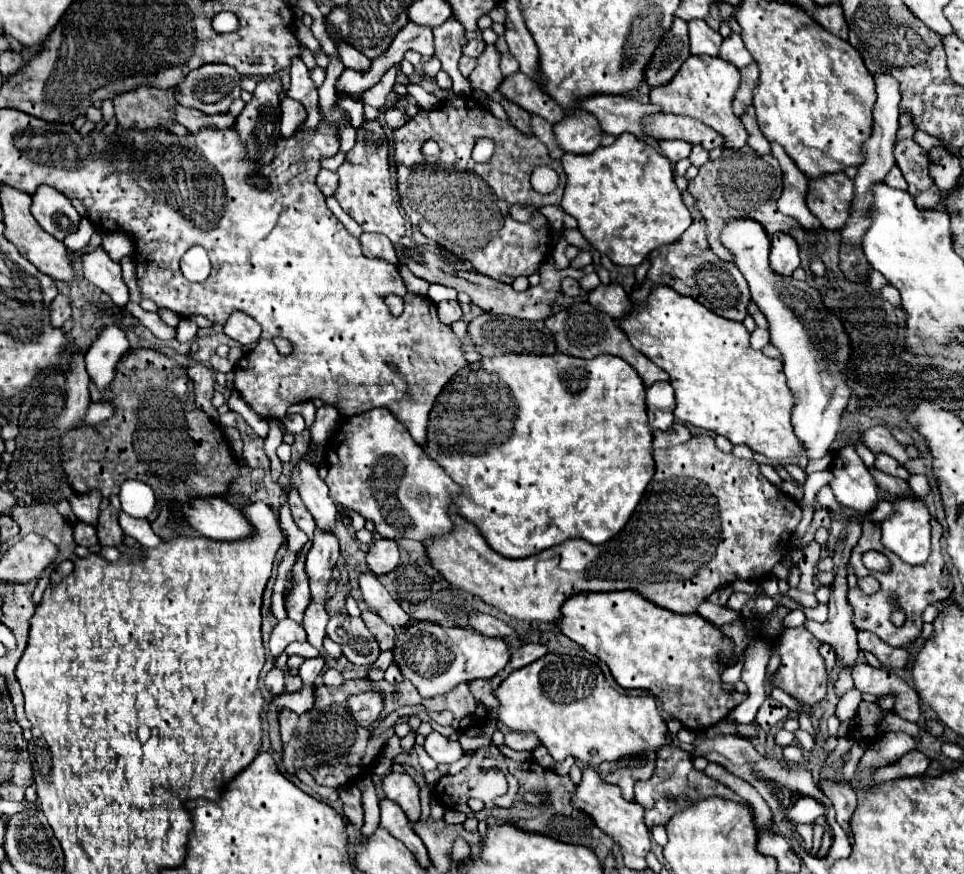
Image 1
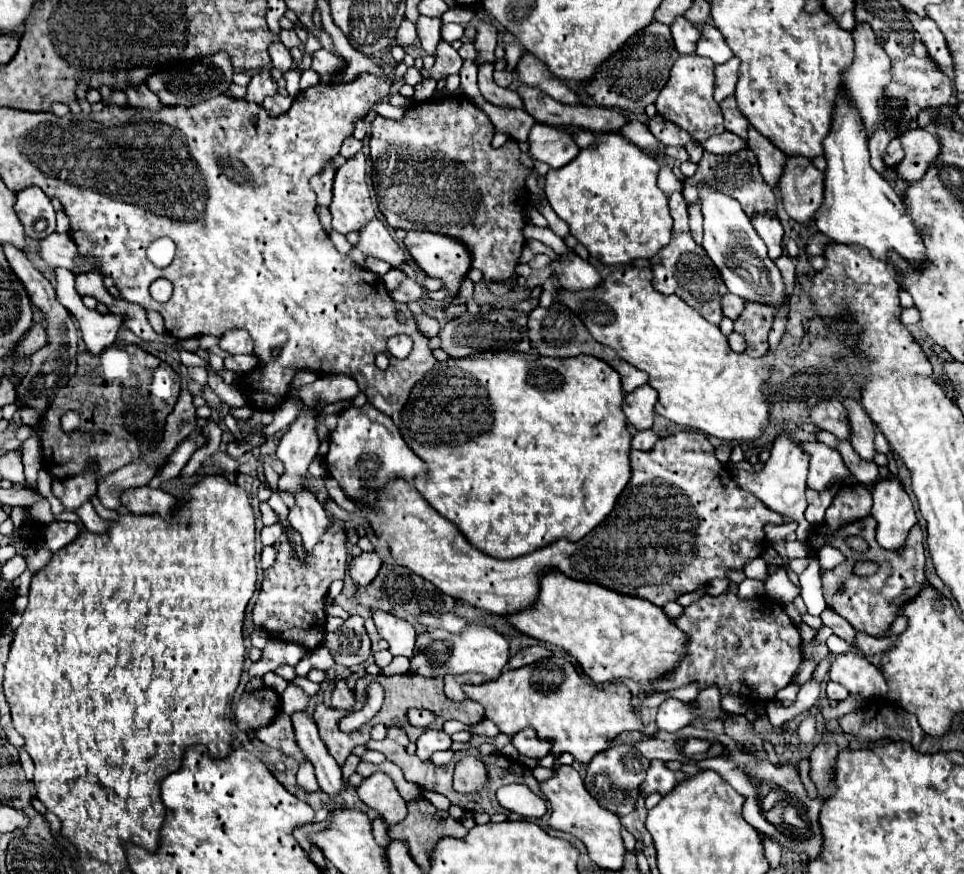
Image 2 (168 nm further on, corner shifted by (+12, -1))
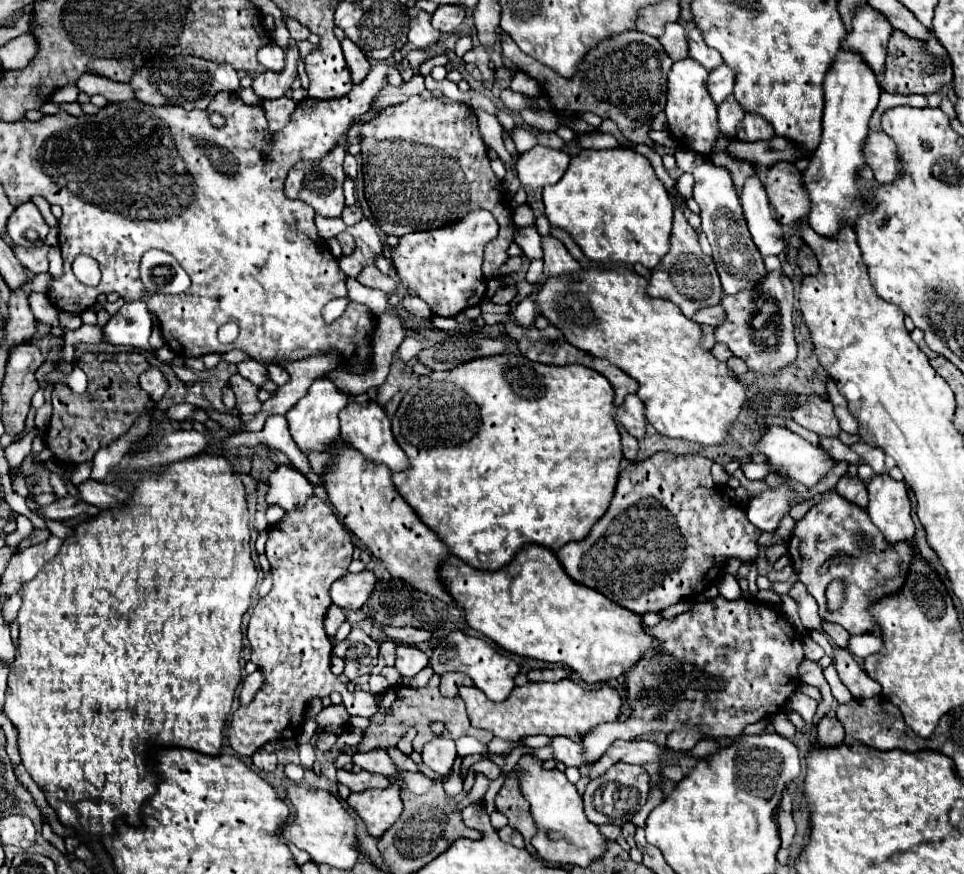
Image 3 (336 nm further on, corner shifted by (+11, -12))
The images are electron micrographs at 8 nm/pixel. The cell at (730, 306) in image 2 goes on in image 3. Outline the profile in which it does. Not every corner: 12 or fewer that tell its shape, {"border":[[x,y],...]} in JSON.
{"border":[[703,307],[695,313],[697,325],[719,325],[723,309]]}

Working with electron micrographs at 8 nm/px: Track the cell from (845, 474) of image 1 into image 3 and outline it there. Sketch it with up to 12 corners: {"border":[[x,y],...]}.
{"border":[[769,425],[757,449],[773,473],[805,487],[823,479],[831,463],[821,447]]}

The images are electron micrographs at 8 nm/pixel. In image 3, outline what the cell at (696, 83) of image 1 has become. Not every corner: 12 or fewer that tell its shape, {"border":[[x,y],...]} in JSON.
{"border":[[689,57],[667,77],[671,135],[711,153],[719,135],[709,73]]}

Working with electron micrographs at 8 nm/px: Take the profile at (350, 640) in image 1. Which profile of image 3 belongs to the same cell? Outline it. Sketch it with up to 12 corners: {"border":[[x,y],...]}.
{"border":[[351,629],[333,653],[345,661],[347,679],[377,665],[379,643]]}

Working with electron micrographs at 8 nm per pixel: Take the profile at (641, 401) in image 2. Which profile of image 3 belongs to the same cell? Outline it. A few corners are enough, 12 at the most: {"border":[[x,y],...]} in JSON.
{"border":[[627,395],[617,421],[629,435],[643,439],[647,421],[643,401]]}

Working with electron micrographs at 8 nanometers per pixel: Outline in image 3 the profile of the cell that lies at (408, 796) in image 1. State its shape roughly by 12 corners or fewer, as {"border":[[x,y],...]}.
{"border":[[397,787],[351,793],[347,803],[371,837],[403,811]]}

